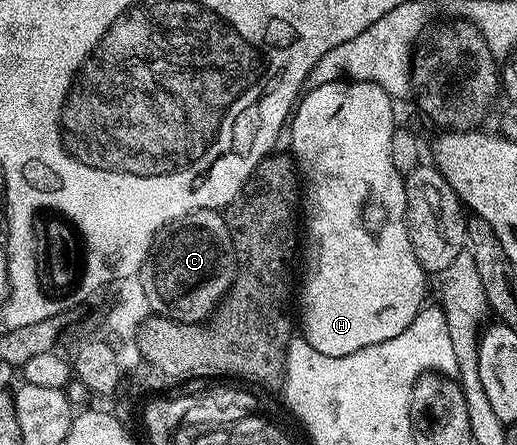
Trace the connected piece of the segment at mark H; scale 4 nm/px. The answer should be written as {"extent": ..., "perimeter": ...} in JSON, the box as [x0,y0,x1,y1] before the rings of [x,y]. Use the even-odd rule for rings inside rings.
{"extent":[289,80,428,358],"perimeter":[[[334,80],[333,82],[325,82],[316,88],[308,87],[302,93],[301,99],[296,103],[293,109],[293,115],[289,121],[289,131],[291,134],[291,143],[289,145],[290,155],[295,161],[299,183],[301,185],[301,224],[307,227],[307,261],[303,264],[303,289],[297,292],[297,324],[301,329],[303,339],[309,342],[309,346],[313,346],[313,350],[317,350],[317,354],[322,356],[332,356],[333,358],[341,358],[345,354],[353,354],[357,350],[365,350],[365,346],[375,346],[377,342],[389,342],[389,338],[397,338],[397,334],[401,334],[401,330],[405,330],[405,326],[409,326],[409,322],[413,322],[413,318],[417,318],[417,314],[424,308],[427,296],[427,280],[428,273],[424,272],[421,262],[417,258],[417,254],[413,250],[413,242],[409,238],[409,230],[407,229],[407,186],[405,183],[404,173],[397,170],[397,166],[393,166],[393,157],[389,146],[393,146],[393,134],[397,127],[395,121],[395,108],[393,105],[393,97],[387,93],[381,86],[377,86],[373,82],[365,82],[364,80]]]}

